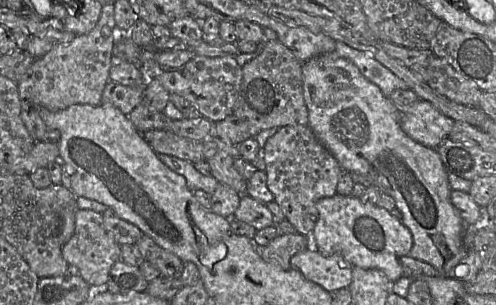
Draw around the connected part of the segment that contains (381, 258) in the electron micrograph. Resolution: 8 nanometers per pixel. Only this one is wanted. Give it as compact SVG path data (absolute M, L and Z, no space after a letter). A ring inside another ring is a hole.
M338 193L320 199L316 203L316 209L318 217L312 232L317 246L315 251L319 250L324 256L340 254L353 267L378 269L391 283L403 276L400 258L409 255L413 237L401 220L377 205L363 203L360 198Z

